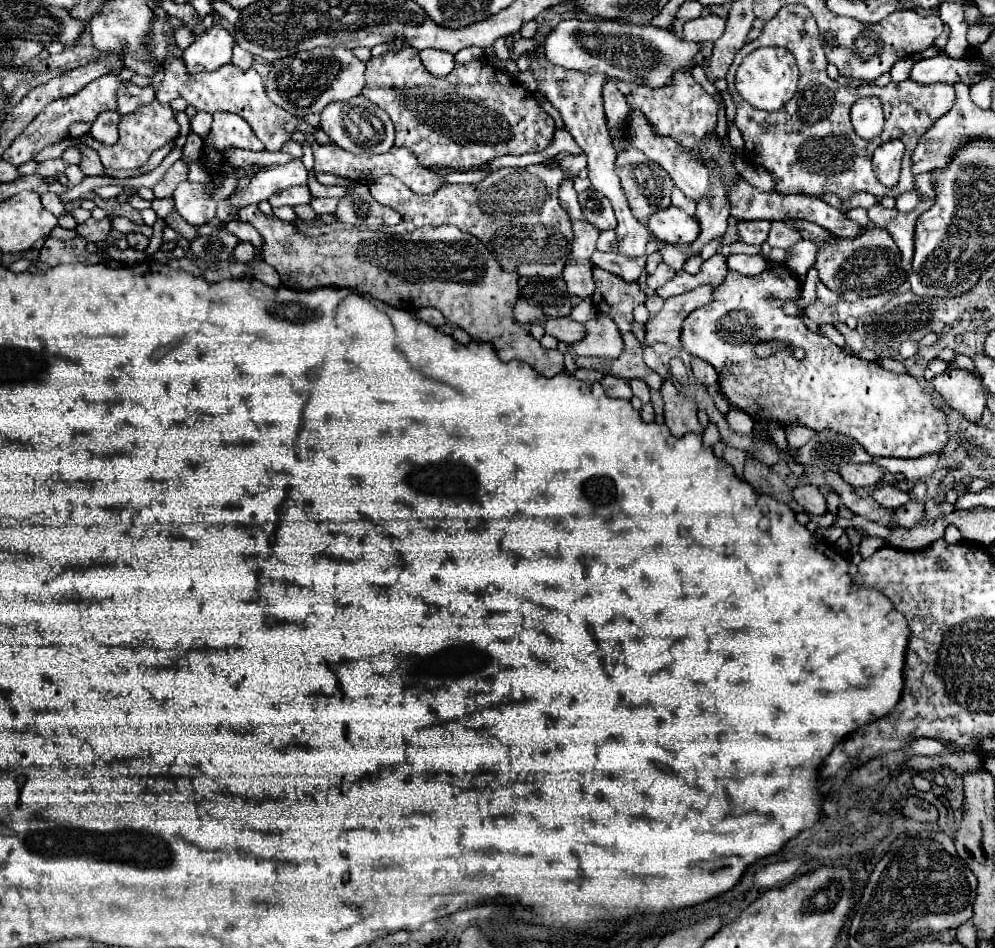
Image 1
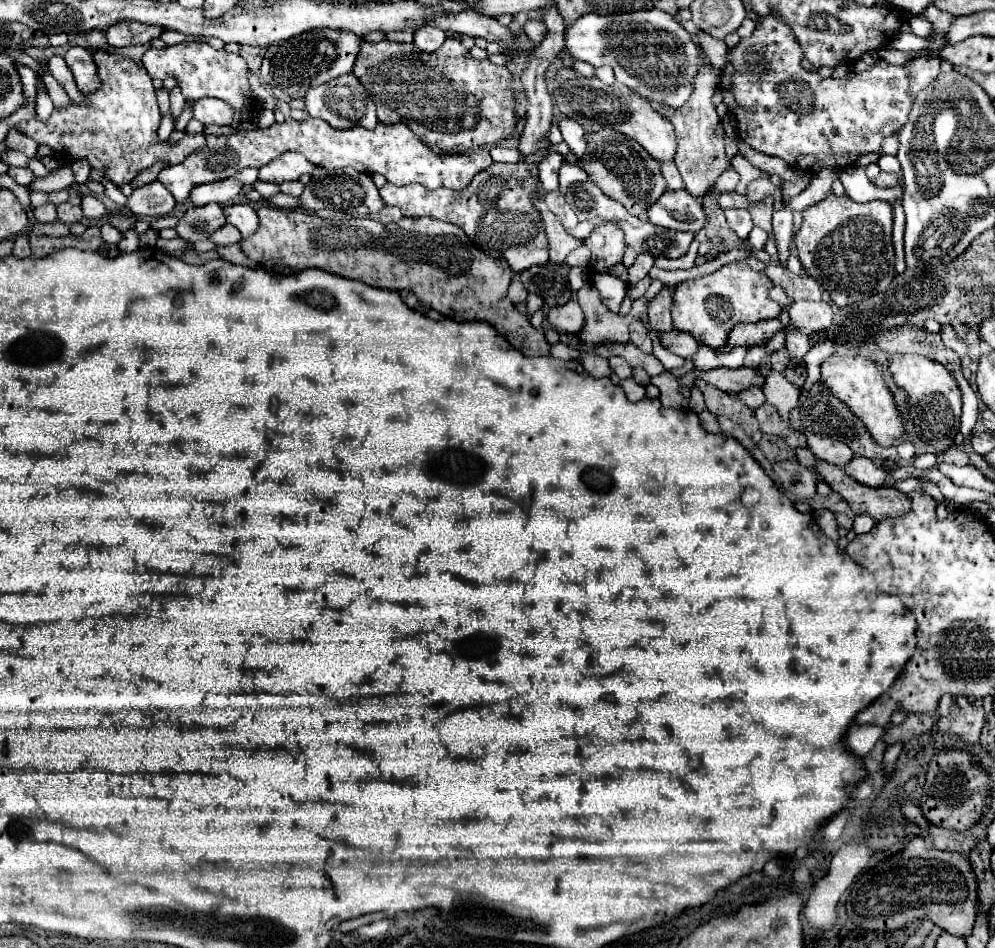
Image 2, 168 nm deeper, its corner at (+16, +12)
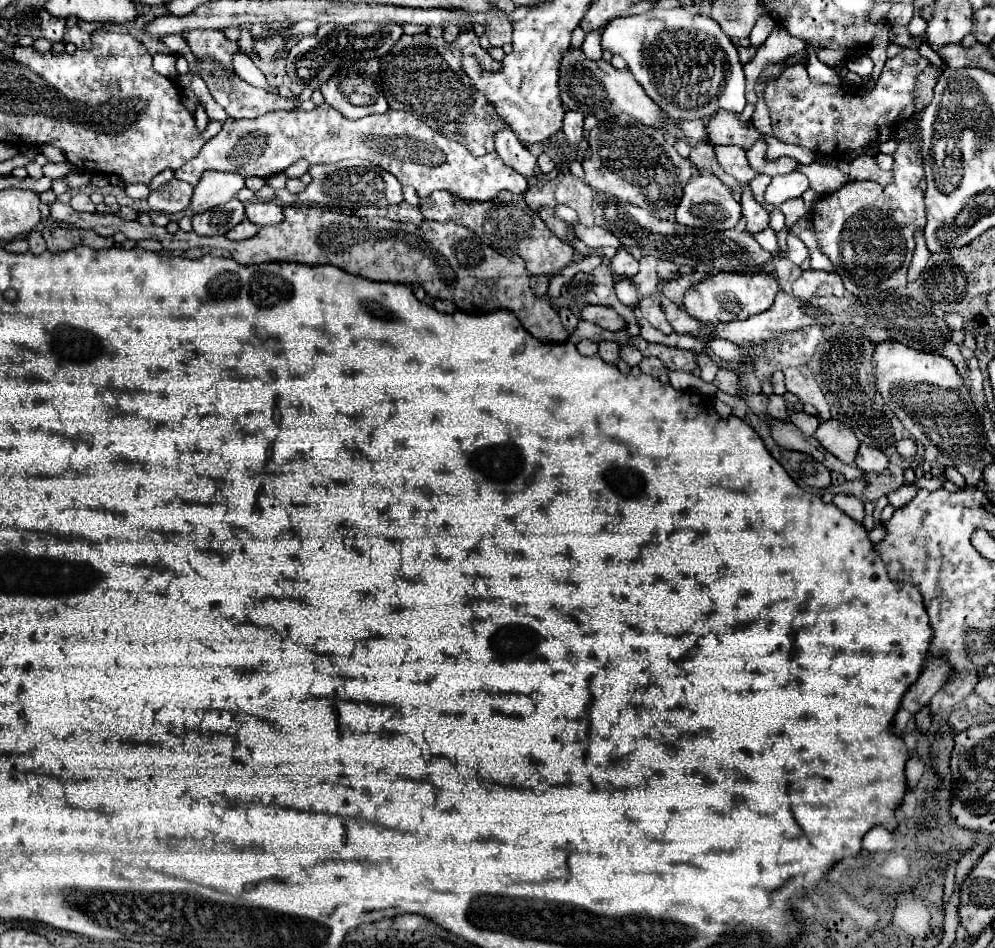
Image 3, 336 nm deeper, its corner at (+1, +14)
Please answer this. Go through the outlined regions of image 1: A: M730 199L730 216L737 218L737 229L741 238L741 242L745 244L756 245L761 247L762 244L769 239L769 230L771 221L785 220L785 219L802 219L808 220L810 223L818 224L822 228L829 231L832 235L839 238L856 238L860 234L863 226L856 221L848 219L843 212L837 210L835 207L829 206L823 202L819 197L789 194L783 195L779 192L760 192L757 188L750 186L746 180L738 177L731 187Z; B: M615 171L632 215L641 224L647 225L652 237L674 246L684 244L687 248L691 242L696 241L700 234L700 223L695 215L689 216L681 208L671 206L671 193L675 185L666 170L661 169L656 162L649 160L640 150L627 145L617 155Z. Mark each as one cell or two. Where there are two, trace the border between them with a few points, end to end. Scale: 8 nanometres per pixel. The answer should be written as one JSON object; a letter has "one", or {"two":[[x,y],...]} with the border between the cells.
{"A":{"two":[[739,221],[741,219],[759,218],[770,221]]},"B":{"two":[[670,206],[656,211],[647,220],[647,224]]}}

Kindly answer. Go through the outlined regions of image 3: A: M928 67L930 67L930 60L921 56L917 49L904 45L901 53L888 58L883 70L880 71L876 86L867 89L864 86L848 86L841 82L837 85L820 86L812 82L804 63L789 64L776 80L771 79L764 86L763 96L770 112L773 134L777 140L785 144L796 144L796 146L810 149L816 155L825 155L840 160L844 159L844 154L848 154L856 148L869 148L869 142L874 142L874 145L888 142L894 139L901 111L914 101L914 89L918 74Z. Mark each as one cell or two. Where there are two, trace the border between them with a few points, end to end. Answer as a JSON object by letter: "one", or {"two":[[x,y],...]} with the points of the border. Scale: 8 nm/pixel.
{"A":"one"}

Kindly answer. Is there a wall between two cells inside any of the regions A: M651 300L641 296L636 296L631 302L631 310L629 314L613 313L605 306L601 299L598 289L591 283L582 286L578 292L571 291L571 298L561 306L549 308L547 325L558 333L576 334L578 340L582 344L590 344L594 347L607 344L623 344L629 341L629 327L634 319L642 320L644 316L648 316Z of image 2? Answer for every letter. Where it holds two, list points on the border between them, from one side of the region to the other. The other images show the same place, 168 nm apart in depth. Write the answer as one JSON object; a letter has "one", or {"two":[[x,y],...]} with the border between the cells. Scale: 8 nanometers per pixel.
{"A":{"two":[[577,292],[576,301],[583,314],[583,323],[577,335]]}}

